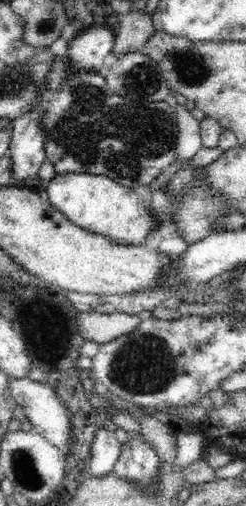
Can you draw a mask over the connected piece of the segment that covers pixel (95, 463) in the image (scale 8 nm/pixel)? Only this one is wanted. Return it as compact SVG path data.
M104 428L97 429L89 456L89 469L91 476L107 476L114 472L115 464L121 456L122 445L116 436Z

